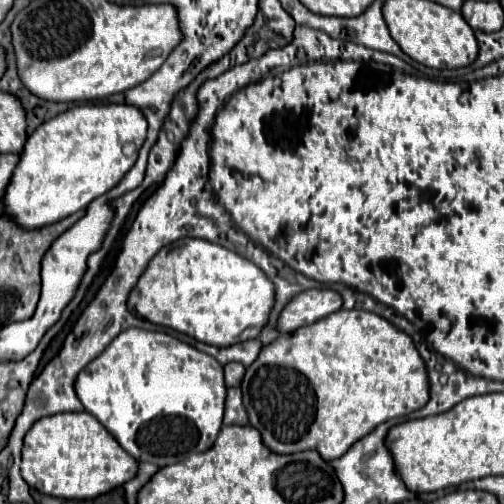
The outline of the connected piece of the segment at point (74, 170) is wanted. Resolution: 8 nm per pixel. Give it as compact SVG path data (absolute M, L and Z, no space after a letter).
M75 106L41 124L27 140L5 194L5 214L25 228L41 228L87 208L131 170L145 142L147 122L137 106Z

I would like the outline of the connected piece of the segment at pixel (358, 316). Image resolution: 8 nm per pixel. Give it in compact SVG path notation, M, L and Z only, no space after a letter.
M339 310L315 324L281 334L247 368L241 390L249 422L261 432L265 446L277 454L317 450L327 462L341 458L359 438L365 438L379 424L407 416L429 402L425 362L421 362L409 334L397 330L379 314L365 310Z

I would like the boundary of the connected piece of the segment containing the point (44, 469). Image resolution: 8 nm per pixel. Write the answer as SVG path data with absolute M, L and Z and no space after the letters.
M63 412L37 420L23 444L21 476L41 494L93 500L137 476L139 464L89 412Z

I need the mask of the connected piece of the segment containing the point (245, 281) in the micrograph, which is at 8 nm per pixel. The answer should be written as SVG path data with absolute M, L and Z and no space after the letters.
M195 238L177 240L171 246L159 250L135 288L137 296L133 296L133 302L139 316L219 348L257 338L267 326L269 314L273 310L273 284L269 278L265 278L265 272L261 272L259 266L253 266L253 262L219 244Z

